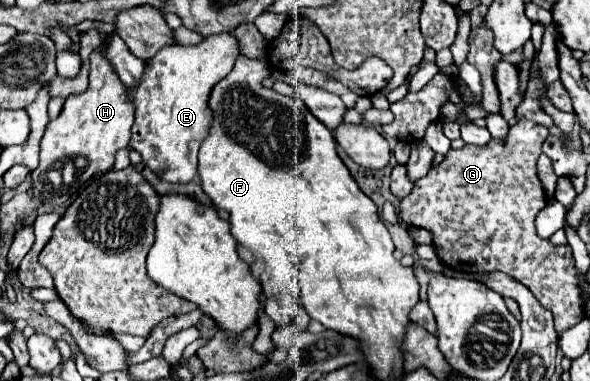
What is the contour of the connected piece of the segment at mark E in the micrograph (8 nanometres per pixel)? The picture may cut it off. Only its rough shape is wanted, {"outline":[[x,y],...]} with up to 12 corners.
{"outline":[[231,34],[165,46],[129,96],[129,148],[187,184],[231,72]]}

